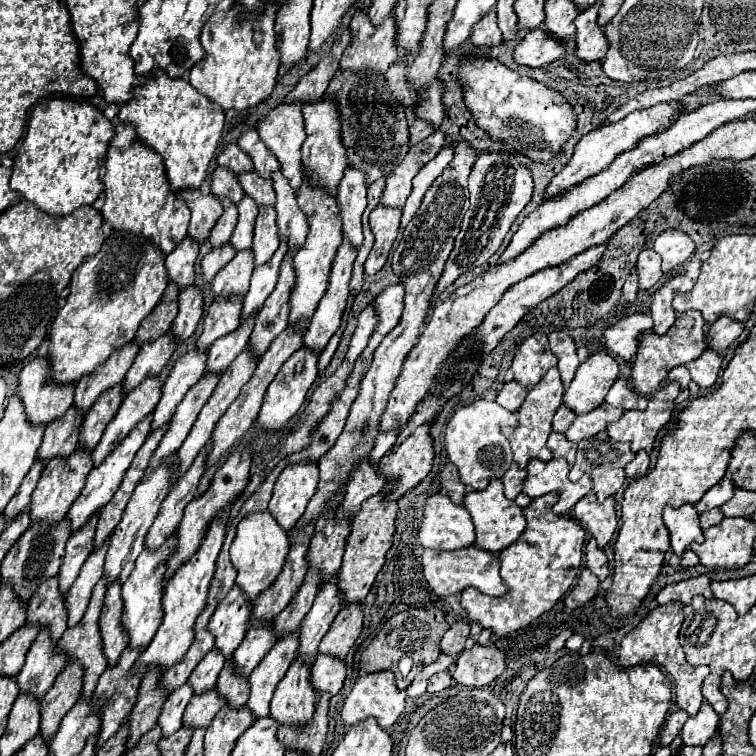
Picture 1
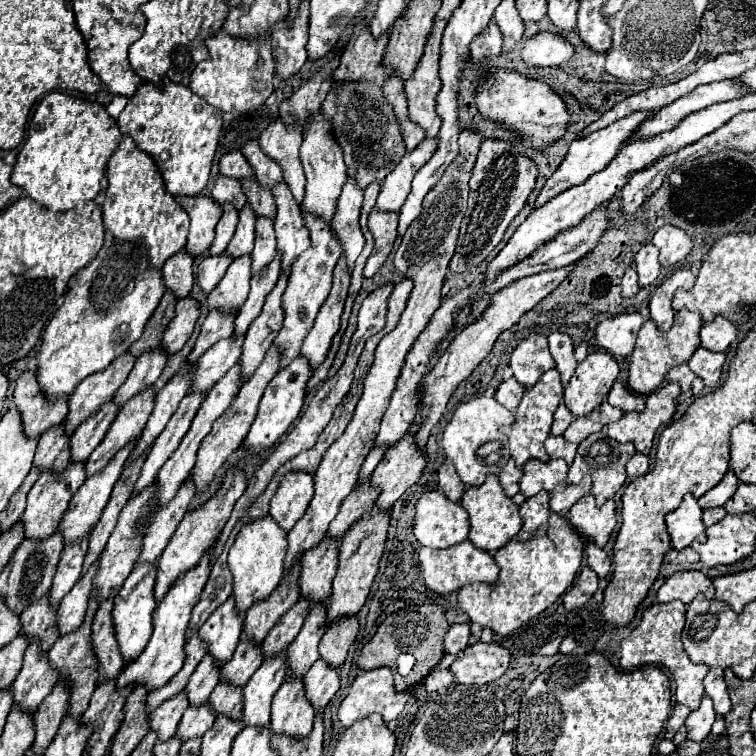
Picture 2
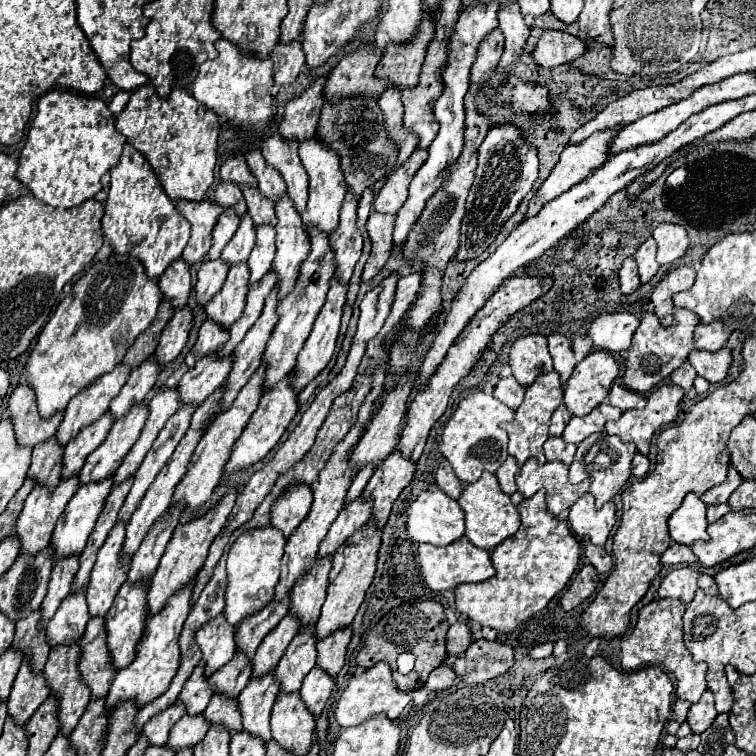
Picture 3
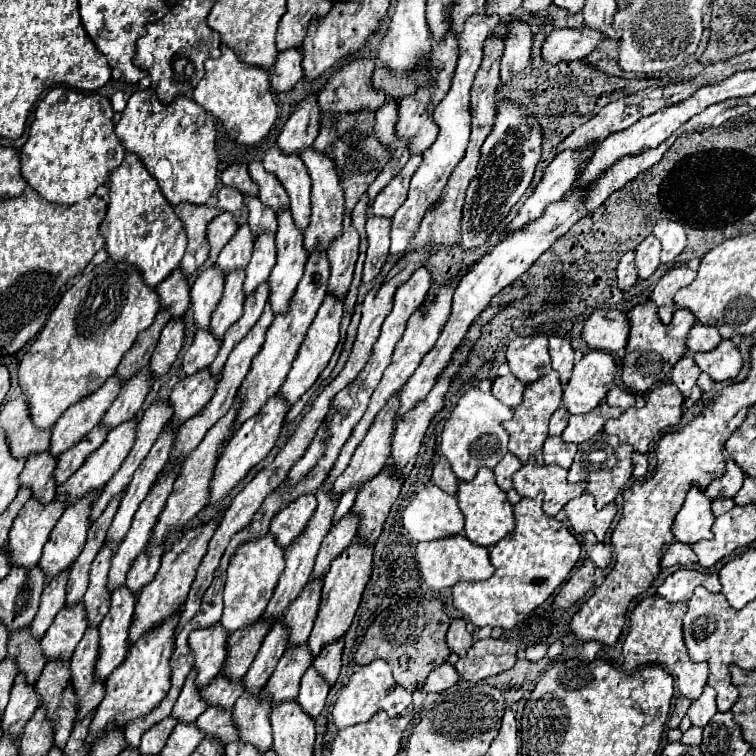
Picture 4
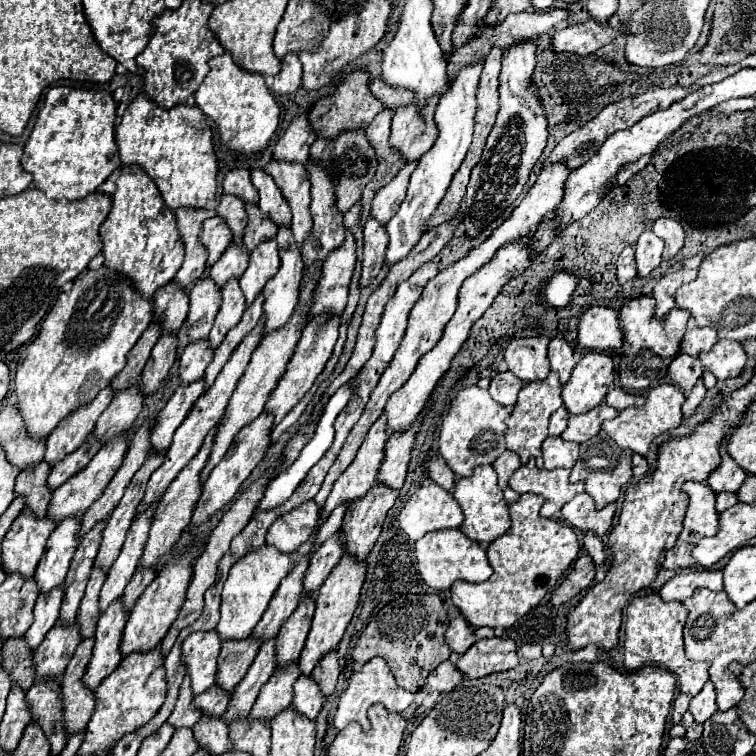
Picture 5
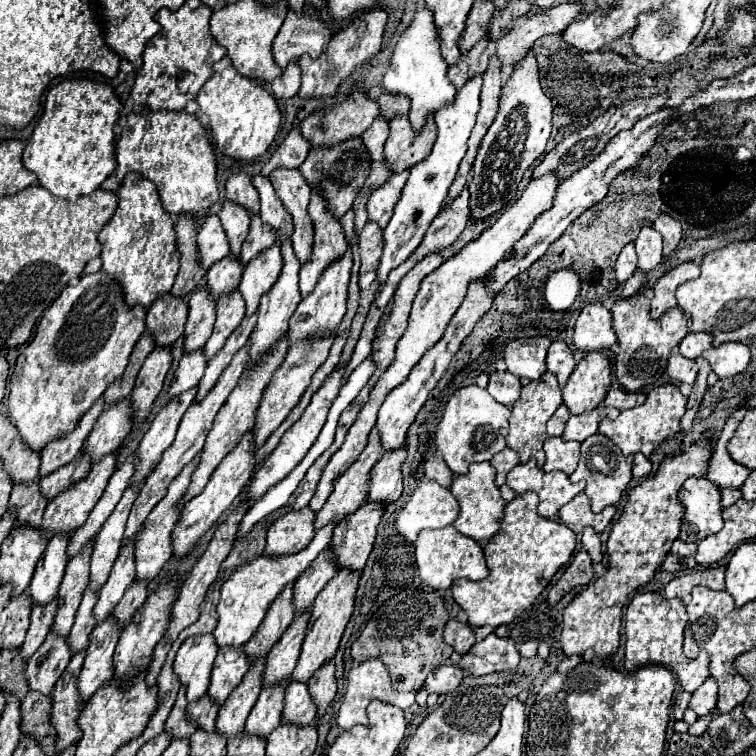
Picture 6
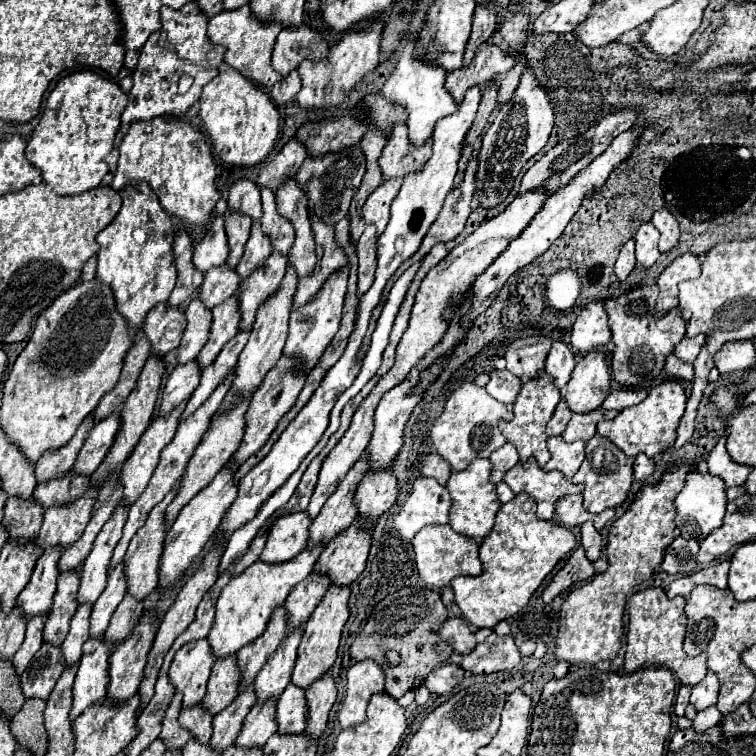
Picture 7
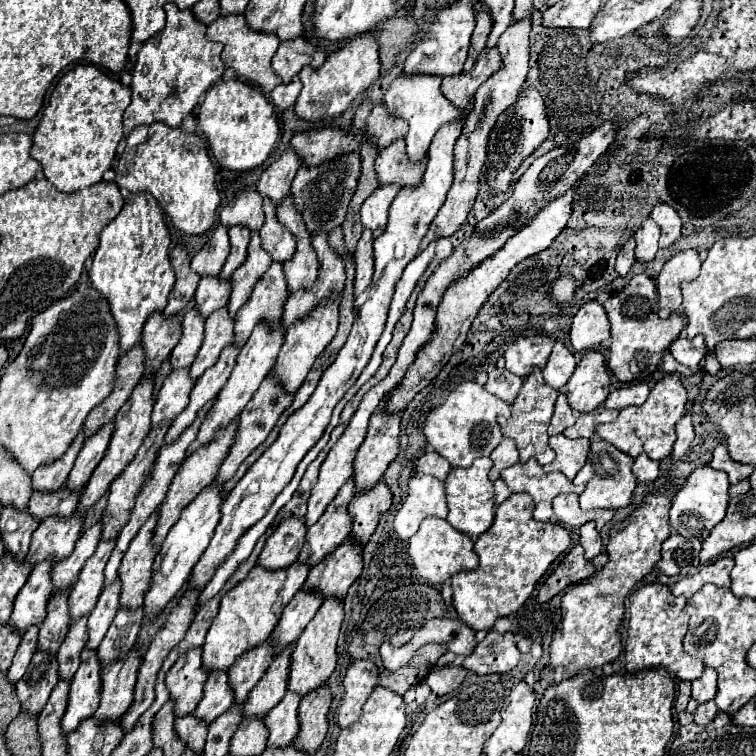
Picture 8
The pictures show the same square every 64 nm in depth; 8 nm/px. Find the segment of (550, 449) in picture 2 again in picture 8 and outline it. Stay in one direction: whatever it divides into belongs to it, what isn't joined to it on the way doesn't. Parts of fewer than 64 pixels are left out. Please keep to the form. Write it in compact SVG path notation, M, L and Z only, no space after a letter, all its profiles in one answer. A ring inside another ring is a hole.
M556 434L550 436L548 446L556 452L556 458L544 466L544 472L552 472L558 470L562 472L566 478L574 480L576 472L584 466L586 456L588 456L588 448L590 448L590 440L586 438L576 438L570 440L564 434Z

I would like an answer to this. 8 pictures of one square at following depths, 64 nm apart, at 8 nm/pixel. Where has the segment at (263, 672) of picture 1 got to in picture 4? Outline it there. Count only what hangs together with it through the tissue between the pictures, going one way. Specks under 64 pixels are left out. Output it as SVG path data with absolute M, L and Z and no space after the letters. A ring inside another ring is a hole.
M240 696L234 708L234 720L240 730L240 740L252 742L262 754L272 746L268 704L260 704L260 696Z

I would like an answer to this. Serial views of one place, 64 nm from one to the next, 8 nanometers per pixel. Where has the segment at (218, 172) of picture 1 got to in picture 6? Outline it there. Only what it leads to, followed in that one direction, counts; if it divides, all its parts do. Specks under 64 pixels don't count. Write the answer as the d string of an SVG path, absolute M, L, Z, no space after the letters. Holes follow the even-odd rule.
M224 200L222 202L222 210L218 212L218 218L222 220L222 226L228 234L228 240L230 240L230 246L232 246L232 254L238 256L240 254L240 246L248 234L248 226L250 226L250 216L248 212L232 202L232 200Z

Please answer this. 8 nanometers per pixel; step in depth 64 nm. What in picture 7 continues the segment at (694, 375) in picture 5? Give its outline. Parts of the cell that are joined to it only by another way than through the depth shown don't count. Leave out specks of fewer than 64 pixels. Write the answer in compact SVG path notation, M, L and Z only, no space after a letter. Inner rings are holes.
M670 354L668 360L666 360L666 366L664 370L676 378L676 380L684 380L684 382L692 382L694 380L694 366L688 364L688 362L682 362L678 356Z

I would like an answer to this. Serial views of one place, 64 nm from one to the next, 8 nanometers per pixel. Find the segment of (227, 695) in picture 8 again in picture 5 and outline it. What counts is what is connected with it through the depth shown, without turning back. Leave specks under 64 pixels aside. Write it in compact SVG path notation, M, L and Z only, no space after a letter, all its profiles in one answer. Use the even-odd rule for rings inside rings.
M252 638L224 642L220 658L218 658L216 684L224 690L236 688L236 684L248 672L254 656L258 654L258 648L260 644L252 644Z

